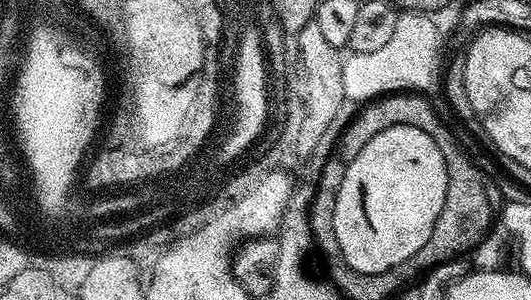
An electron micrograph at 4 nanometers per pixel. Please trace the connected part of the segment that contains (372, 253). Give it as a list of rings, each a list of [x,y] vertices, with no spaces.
[[[390,124],[367,144],[367,148],[363,148],[363,152],[359,152],[359,156],[355,156],[355,160],[348,162],[344,172],[333,202],[333,227],[335,240],[347,264],[355,268],[355,272],[378,274],[403,264],[403,260],[411,260],[411,256],[415,256],[423,244],[427,244],[431,228],[435,220],[439,220],[439,212],[447,196],[449,177],[439,144],[435,144],[435,140],[431,140],[431,136],[419,128]]]

